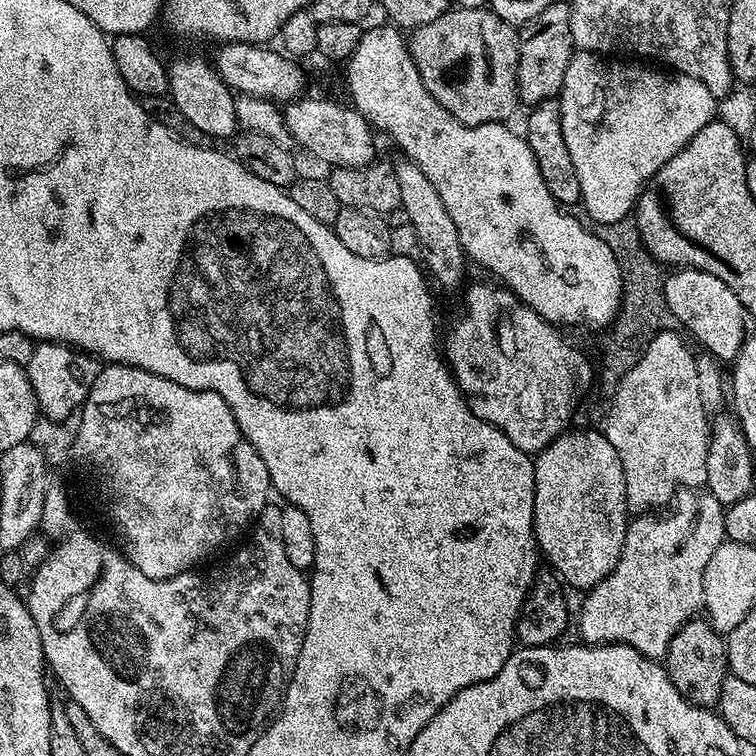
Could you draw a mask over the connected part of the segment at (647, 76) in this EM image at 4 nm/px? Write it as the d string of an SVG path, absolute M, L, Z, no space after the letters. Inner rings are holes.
M573 51L570 66L566 66L566 78L562 82L562 90L558 97L560 113L562 114L562 138L566 138L566 146L570 149L570 158L574 162L574 170L578 170L582 208L588 211L595 225L614 223L620 219L631 217L641 192L644 191L652 177L656 175L656 171L666 162L670 162L670 158L674 158L674 154L678 154L678 150L682 150L686 146L686 142L690 142L690 138L694 138L694 134L698 134L698 130L702 130L702 126L706 126L711 120L717 119L718 116L718 112L716 112L718 98L714 94L710 94L710 90L706 90L706 86L702 86L702 82L698 82L698 78L681 76L672 70L664 71L664 73L659 72L656 68L643 68L640 65L643 63L640 62L620 65L615 64L612 60L615 59L605 58L595 52Z

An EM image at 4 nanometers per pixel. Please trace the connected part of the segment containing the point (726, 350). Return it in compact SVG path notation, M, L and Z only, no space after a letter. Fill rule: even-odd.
M697 268L675 269L665 275L664 298L673 319L679 322L720 362L735 361L748 335L748 315L741 300L720 278Z

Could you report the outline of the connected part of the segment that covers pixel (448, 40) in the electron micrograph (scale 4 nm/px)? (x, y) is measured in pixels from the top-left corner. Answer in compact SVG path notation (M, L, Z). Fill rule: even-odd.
M453 7L443 12L434 22L426 22L422 26L411 29L407 37L408 49L412 55L414 66L418 66L418 74L434 94L434 98L451 116L458 118L463 124L499 124L507 121L508 115L518 108L516 75L520 61L520 38L517 29L506 23L497 12L483 8Z

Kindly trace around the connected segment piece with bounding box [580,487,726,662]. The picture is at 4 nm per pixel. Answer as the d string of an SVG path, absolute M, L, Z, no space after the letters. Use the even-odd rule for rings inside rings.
M681 488L675 496L672 497L670 506L665 507L659 514L640 514L629 523L625 532L624 549L621 557L618 558L617 565L614 570L604 580L598 582L597 585L587 590L584 601L580 604L580 636L585 645L595 646L598 644L625 644L634 650L638 650L638 654L642 654L648 660L657 662L663 661L670 646L671 639L674 638L685 623L689 620L697 619L701 615L704 607L704 571L706 570L706 562L710 562L710 554L714 554L714 550L718 550L718 546L724 543L726 537L724 534L724 509L725 505L718 502L718 498L714 498L714 494L707 490L699 488Z

